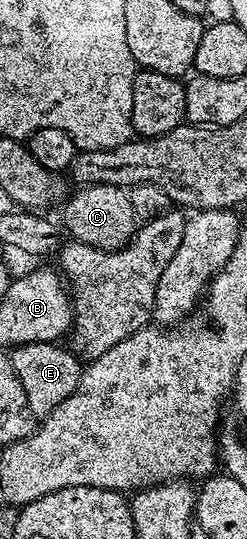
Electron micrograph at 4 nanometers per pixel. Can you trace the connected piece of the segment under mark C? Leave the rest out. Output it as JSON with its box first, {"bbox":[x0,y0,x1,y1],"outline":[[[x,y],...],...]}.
{"bbox":[62,184,138,252],"outline":[[[86,184],[77,187],[63,201],[62,207],[64,207],[62,224],[67,235],[69,232],[69,237],[72,240],[82,242],[86,246],[115,252],[126,247],[136,234],[138,221],[134,214],[134,206],[130,206],[127,188],[104,184]]]}

